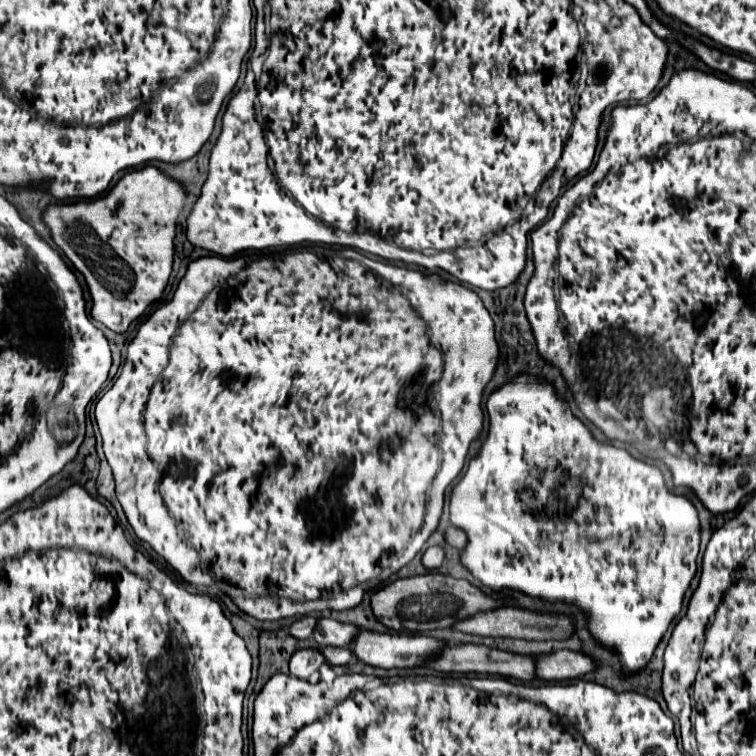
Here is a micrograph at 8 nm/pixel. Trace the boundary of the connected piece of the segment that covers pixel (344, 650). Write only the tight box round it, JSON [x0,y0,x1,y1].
[321,647,355,665]

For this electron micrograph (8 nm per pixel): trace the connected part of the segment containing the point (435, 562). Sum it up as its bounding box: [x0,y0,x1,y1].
[423,545,445,569]

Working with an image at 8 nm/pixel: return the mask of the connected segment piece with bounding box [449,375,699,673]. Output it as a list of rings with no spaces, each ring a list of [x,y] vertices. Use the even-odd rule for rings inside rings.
[[[519,375],[489,397],[487,411],[487,439],[449,499],[451,523],[469,537],[461,553],[463,565],[493,591],[509,587],[547,601],[577,605],[591,617],[593,637],[619,651],[625,671],[643,669],[669,623],[681,611],[683,595],[697,571],[699,519],[693,503],[683,495],[669,493],[657,467],[633,459],[625,449],[595,441],[589,429],[573,417],[567,403],[555,397],[551,383]],[[523,491],[537,501],[537,515],[519,499]],[[551,492],[556,498],[547,501]],[[564,501],[571,510],[569,515],[561,513]]]

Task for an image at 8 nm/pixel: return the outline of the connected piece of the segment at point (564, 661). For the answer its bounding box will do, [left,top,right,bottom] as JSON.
[537,651,595,681]

